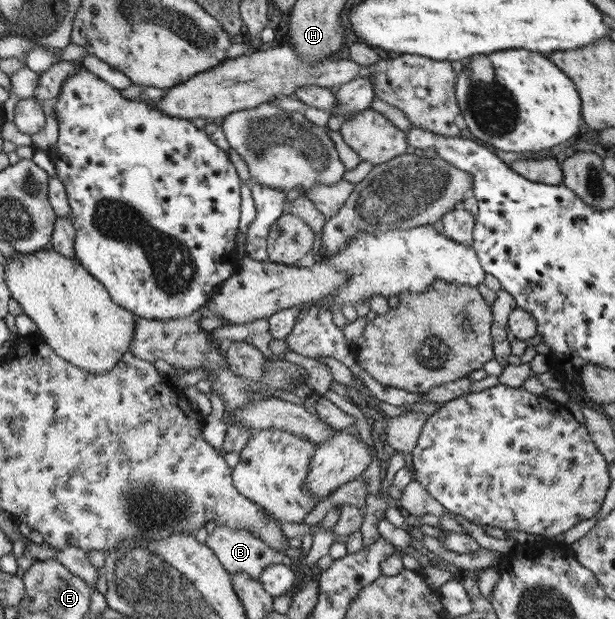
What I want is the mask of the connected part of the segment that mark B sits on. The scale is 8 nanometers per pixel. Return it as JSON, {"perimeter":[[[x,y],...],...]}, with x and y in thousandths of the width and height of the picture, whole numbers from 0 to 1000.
{"perimeter":[[[353,847],[346,859],[338,861],[335,882],[346,889],[374,931],[398,926],[411,939],[421,937],[437,913],[475,911],[470,900],[441,887],[403,855],[379,855]]]}

